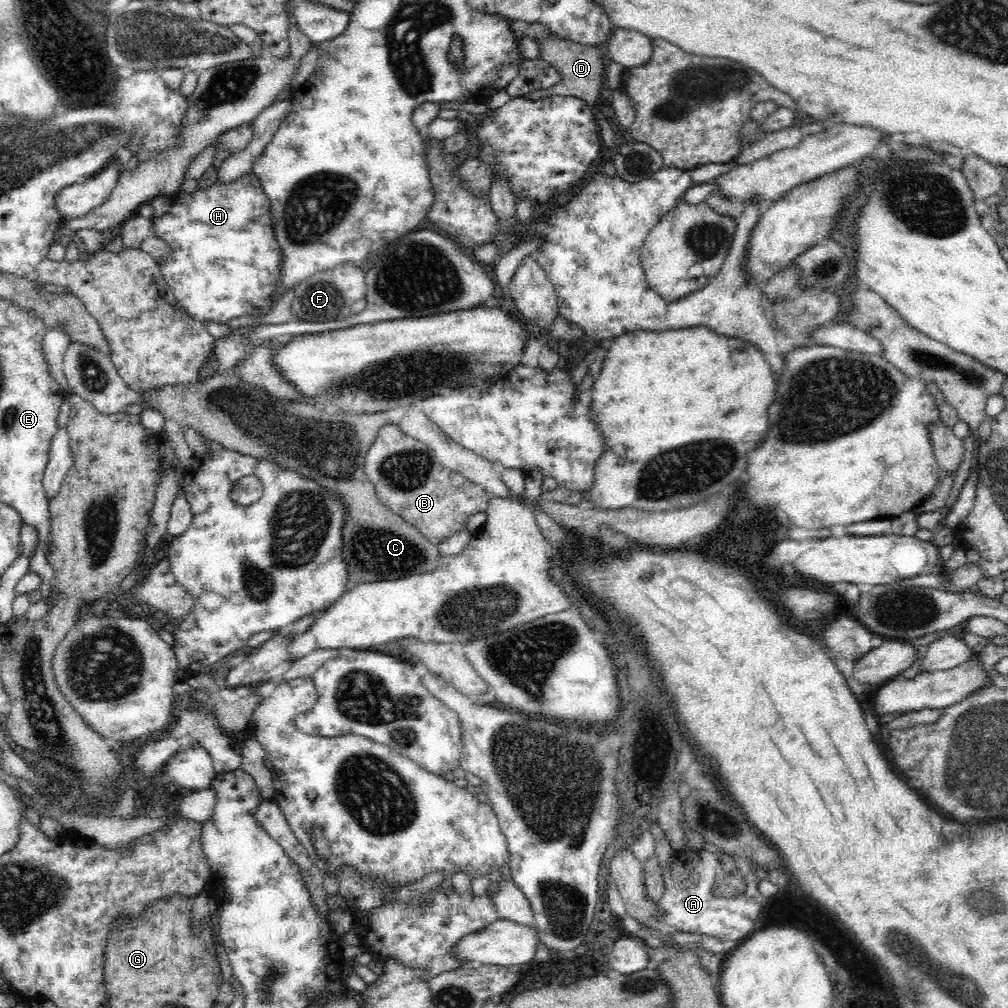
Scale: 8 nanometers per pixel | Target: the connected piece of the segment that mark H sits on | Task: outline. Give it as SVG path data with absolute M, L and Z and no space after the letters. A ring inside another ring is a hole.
M253 171L234 180L234 182L219 182L219 180L210 188L204 188L196 190L191 194L178 194L178 198L172 199L173 204L170 206L170 210L160 216L156 222L154 222L154 235L162 240L165 240L168 245L170 245L169 256L162 261L158 261L158 265L162 276L166 279L168 286L170 286L172 292L174 293L175 299L178 301L182 310L186 312L188 316L195 318L197 321L205 322L209 320L212 322L224 323L232 318L240 318L240 316L246 316L246 314L267 314L271 308L272 303L276 300L271 300L271 296L275 291L275 286L277 285L277 280L280 274L280 264L282 264L282 251L278 246L278 241L275 237L273 220L270 214L270 201L260 185L260 181L257 176L253 176Z

